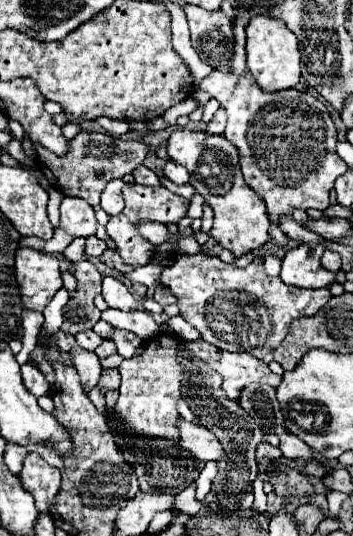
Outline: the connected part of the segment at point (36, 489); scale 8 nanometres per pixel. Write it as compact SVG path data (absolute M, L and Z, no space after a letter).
M32 452L26 456L22 474L18 478L34 496L38 510L50 512L50 504L60 488L60 470L50 466L38 452Z

